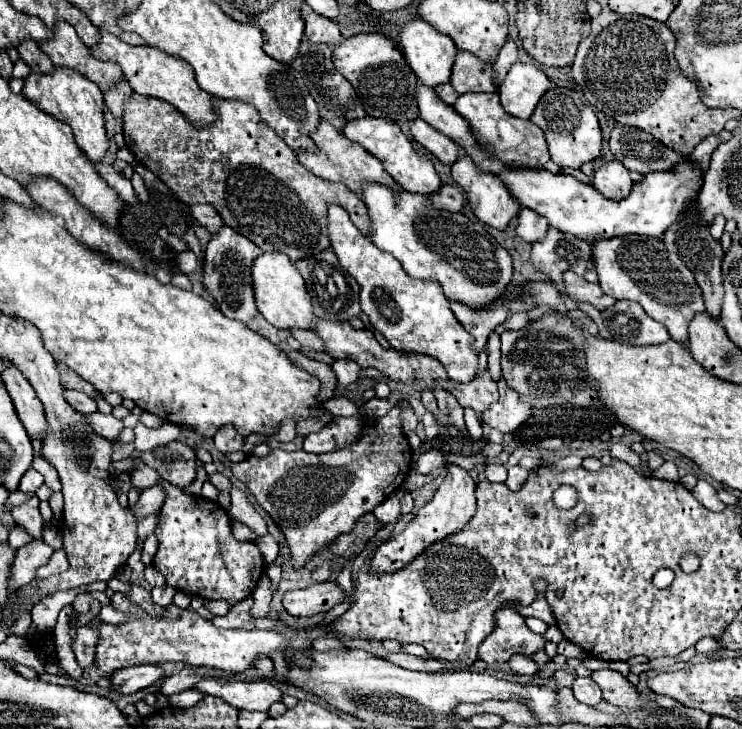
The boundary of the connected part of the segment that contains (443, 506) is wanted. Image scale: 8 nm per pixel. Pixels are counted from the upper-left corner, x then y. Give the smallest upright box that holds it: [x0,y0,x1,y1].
[373,461,475,571]

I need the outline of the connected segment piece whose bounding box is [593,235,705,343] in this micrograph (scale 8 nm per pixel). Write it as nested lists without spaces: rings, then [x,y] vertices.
[[[627,235],[617,239],[597,239],[593,259],[599,273],[599,285],[607,295],[637,301],[649,317],[667,327],[675,341],[687,343],[687,323],[695,313],[705,311],[705,307],[701,289],[683,261],[679,263],[677,253],[669,253],[661,239]]]

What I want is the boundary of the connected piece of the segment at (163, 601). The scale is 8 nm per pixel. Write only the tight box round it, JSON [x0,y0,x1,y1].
[151,585,177,607]

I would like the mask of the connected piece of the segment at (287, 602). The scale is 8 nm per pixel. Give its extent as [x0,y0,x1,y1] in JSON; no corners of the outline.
[283,583,343,617]

